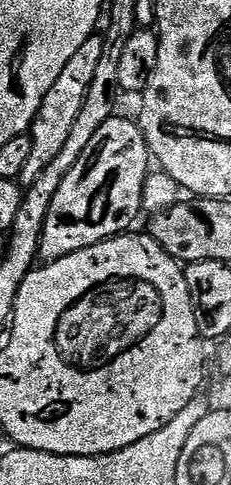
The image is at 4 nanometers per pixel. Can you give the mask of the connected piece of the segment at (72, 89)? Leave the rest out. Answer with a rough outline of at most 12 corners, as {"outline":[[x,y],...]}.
{"outline":[[102,36],[72,54],[29,130],[28,186],[60,154],[100,63]]}

